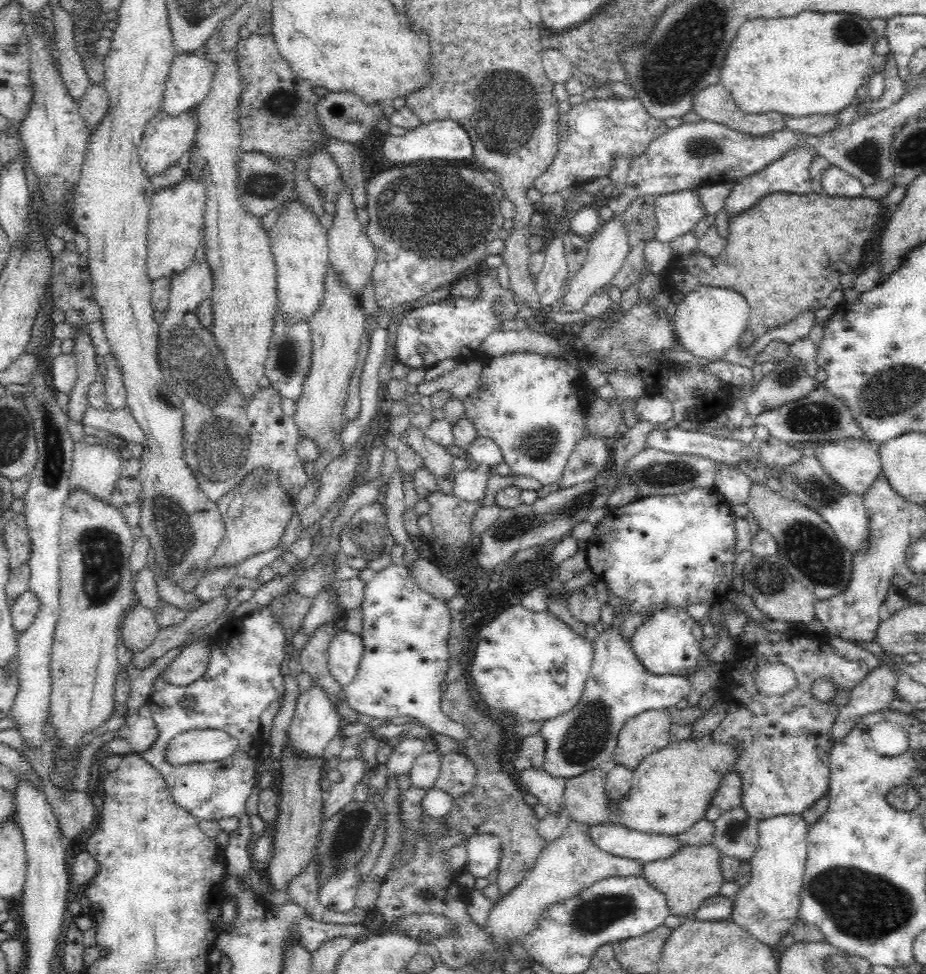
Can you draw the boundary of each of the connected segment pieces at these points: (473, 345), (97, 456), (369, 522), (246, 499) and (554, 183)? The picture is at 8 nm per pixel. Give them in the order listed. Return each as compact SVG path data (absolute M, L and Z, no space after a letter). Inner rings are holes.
M479 267L476 282L480 285L480 292L472 298L457 297L452 294L439 302L432 302L415 308L400 321L396 340L397 360L410 368L428 368L441 360L453 358L458 363L472 361L479 346L493 332L503 330L504 322L517 320L516 314L521 310L517 297L511 288L504 288L498 282L496 275ZM500 298L504 304L504 314L494 314L492 304ZM418 344L426 344L429 353L420 356L416 351Z
M76 442L69 479L72 491L80 489L98 500L109 502L116 482L121 478L123 456L114 450Z
M381 500L362 506L345 524L339 541L339 552L344 557L361 556L370 561L390 553L395 540L387 530Z
M266 470L252 472L238 488L228 492L217 503L222 523L224 523L224 536L220 538L220 544L212 552L205 572L228 568L228 566L236 567L250 556L274 548L294 514L293 501L280 487L277 474Z
M636 98L608 100L585 100L572 105L559 116L559 147L552 164L546 172L536 176L532 187L543 194L554 194L568 186L575 188L608 176L614 154L627 156L630 160L642 154L656 136L667 131L664 119L650 116L644 105Z

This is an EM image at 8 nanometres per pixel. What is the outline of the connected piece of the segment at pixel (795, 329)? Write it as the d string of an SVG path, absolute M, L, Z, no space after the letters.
M806 308L796 314L790 322L784 324L784 326L778 326L778 328L772 328L765 332L757 341L749 346L744 357L746 361L750 362L752 357L762 351L762 349L772 340L780 340L788 344L803 338L810 332L813 323L815 322L815 312L812 308Z

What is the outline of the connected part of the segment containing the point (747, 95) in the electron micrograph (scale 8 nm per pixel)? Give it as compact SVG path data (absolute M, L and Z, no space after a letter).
M803 11L790 17L757 17L742 24L728 46L719 83L730 92L738 108L748 114L770 111L794 117L834 114L850 105L858 88L864 85L877 40L868 19L846 12Z

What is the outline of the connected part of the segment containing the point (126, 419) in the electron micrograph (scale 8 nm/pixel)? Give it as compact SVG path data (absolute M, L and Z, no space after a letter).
M127 402L124 408L110 407L106 411L86 410L83 416L82 425L88 425L94 429L107 430L109 433L124 439L126 442L138 443L140 445L144 445L144 442L146 442L146 435L144 435L144 431L142 431L142 428L140 428L140 425L136 422Z

